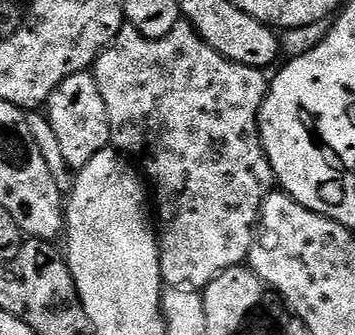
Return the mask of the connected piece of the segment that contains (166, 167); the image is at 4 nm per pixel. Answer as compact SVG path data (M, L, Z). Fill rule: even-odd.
M180 21L168 35L160 39L146 39L135 27L125 25L119 36L107 46L107 50L102 51L97 57L93 74L97 87L101 89L101 97L105 100L105 109L109 109L110 146L134 160L153 188L153 203L154 206L155 203L159 206L157 234L159 237L159 264L164 284L173 289L201 293L225 269L244 266L251 254L251 246L255 244L255 233L259 225L259 216L263 213L263 203L277 187L277 169L269 161L259 136L259 110L267 96L268 76L263 76L266 74L258 67L235 63L232 59L227 59L221 53L217 53L217 49L210 47L199 32L194 31L191 24L186 21Z

